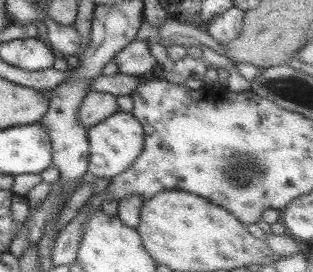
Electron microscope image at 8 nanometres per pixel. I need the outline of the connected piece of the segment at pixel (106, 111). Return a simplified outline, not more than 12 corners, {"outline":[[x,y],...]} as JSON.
{"outline":[[89,91],[79,122],[90,129],[117,111],[117,96]]}

